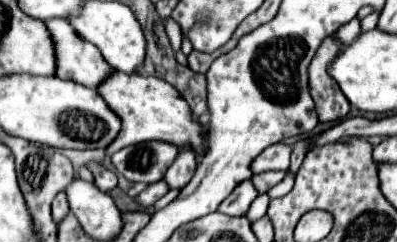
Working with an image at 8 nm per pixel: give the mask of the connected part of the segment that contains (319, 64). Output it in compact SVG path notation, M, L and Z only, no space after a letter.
M329 35L321 47L317 49L311 65L309 65L309 85L311 85L311 95L315 99L317 105L317 113L319 119L323 123L327 121L341 121L347 117L349 113L349 101L343 97L341 89L337 89L337 85L333 85L333 79L327 75L329 69L329 61L333 61L333 57L343 49L343 43Z

